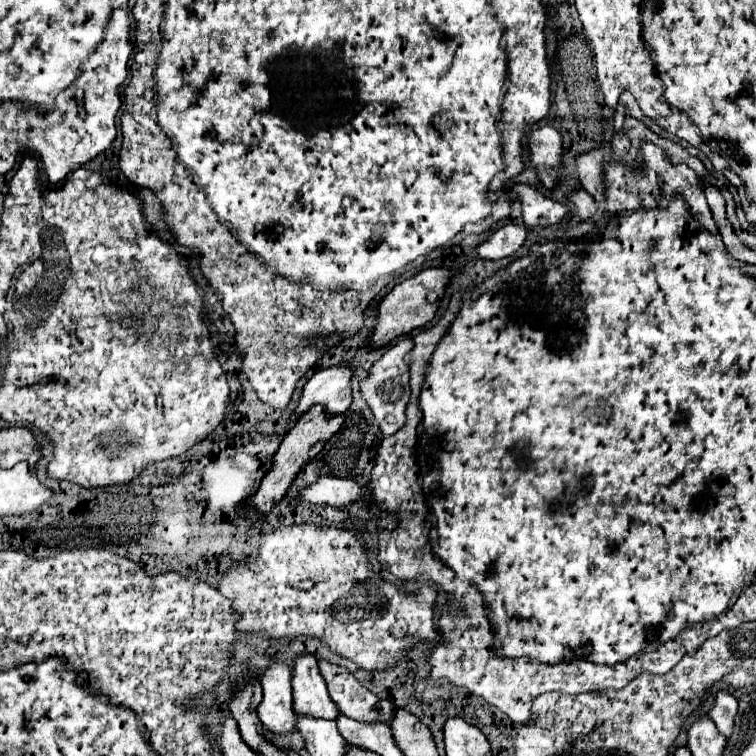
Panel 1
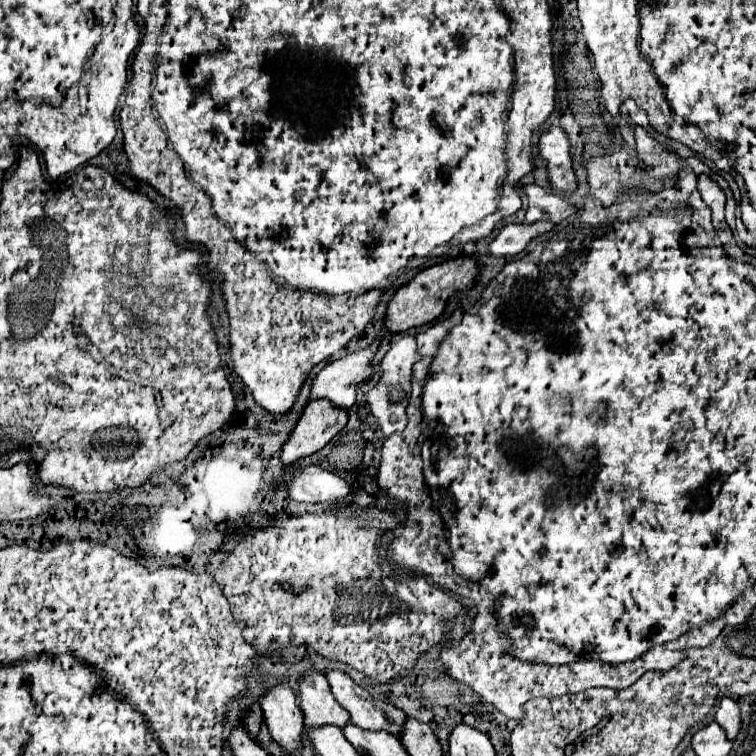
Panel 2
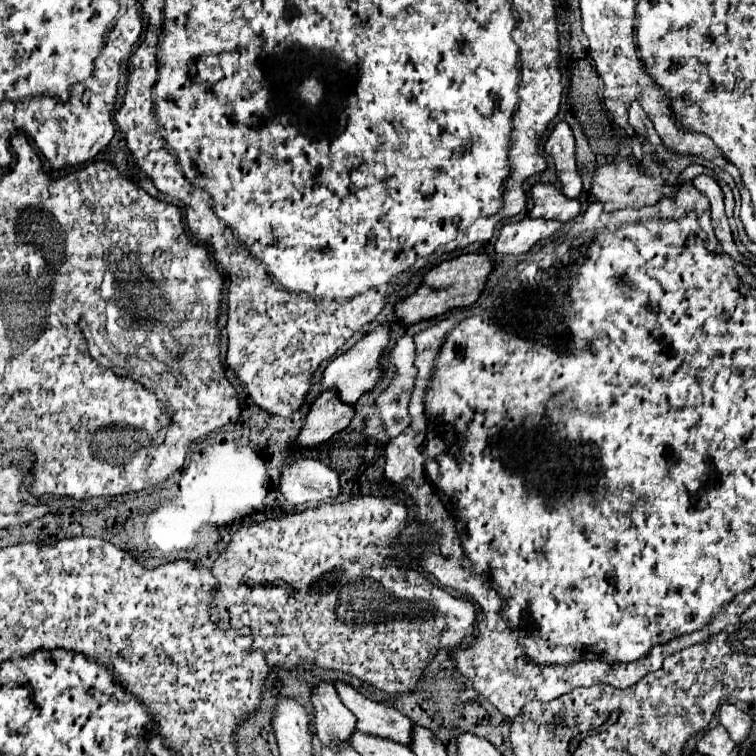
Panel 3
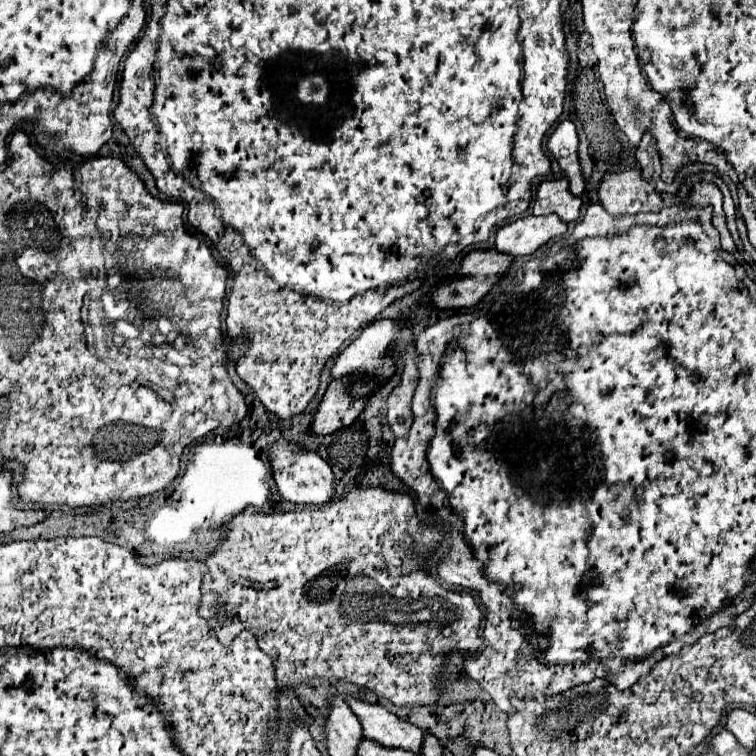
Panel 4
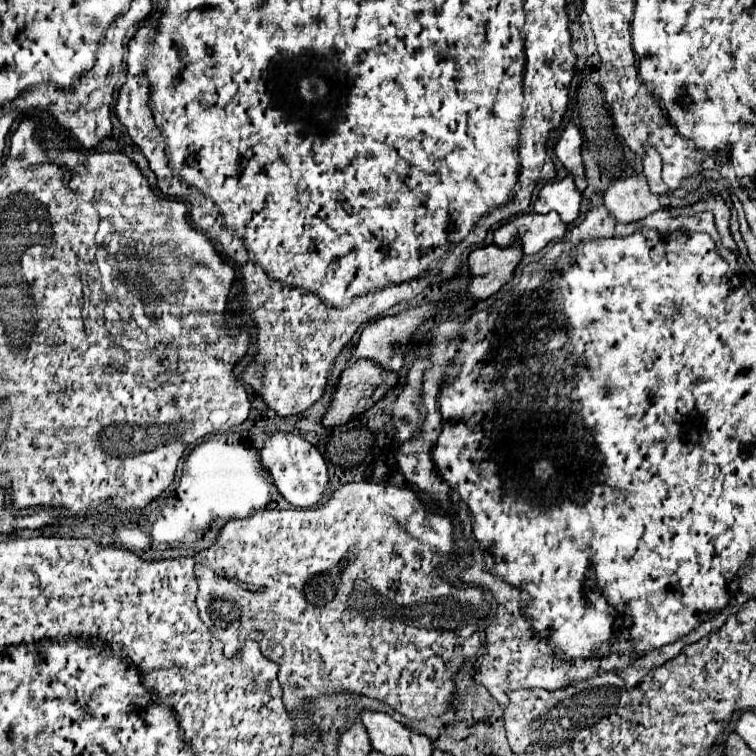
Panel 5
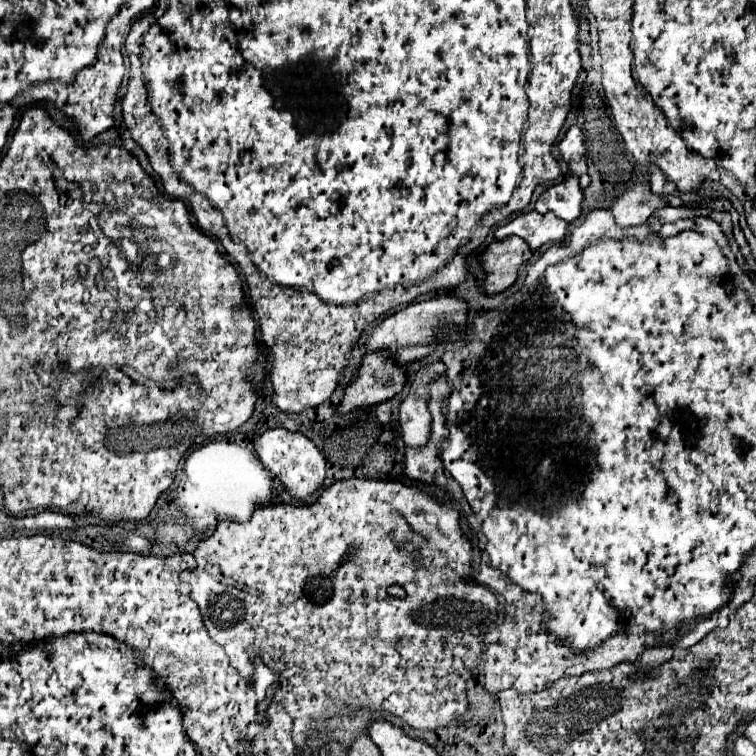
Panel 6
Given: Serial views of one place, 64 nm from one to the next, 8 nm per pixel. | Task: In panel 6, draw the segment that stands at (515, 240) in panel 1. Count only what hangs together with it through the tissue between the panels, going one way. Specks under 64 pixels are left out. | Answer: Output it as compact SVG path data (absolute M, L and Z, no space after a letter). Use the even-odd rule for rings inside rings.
M532 210L532 212L524 212L520 216L516 216L508 224L498 226L494 232L494 238L504 240L506 236L516 234L530 246L532 252L536 252L540 246L544 246L548 242L550 244L562 242L566 238L566 228L568 228L568 224L564 220L560 220L558 216L554 216L554 212L538 214L536 210Z

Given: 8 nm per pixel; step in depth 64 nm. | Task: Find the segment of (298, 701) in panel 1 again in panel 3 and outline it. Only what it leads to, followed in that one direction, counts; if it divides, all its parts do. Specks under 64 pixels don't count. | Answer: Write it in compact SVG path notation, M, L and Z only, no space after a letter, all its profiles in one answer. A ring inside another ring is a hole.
M320 682L310 692L312 704L312 724L316 726L316 736L322 744L346 742L356 730L354 714L340 702L336 690L328 682Z

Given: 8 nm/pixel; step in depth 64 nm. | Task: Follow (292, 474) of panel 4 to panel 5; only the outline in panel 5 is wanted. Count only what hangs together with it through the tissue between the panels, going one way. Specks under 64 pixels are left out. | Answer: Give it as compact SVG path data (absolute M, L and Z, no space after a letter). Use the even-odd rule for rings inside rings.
M276 432L266 440L260 454L262 454L262 464L270 472L278 492L292 506L308 508L308 506L320 504L320 500L324 498L324 494L328 490L328 466L326 466L326 460L322 458L322 454L316 450L316 446L312 446L310 442L306 442L300 436Z

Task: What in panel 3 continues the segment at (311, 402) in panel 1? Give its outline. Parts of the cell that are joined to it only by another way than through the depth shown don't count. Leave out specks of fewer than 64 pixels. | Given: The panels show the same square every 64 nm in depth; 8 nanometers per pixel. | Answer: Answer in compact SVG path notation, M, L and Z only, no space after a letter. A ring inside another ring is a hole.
M378 326L374 332L366 334L360 342L356 342L348 352L336 356L324 370L322 374L322 380L320 380L320 386L322 390L336 390L336 396L340 396L340 400L344 400L344 404L348 406L354 406L356 400L372 390L376 386L376 380L380 376L380 364L378 364L378 358L382 356L384 348L388 344L388 328L386 326Z

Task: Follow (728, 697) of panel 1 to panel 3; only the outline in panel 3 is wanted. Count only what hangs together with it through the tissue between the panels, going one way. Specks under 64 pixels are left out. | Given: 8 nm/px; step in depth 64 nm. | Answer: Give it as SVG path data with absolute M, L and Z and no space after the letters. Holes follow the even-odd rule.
M724 702L720 706L720 710L718 710L718 716L720 716L720 724L728 730L730 738L734 742L742 742L746 738L746 734L750 730L750 724L752 724L752 720L750 720L750 716L746 712L738 710L730 702Z

